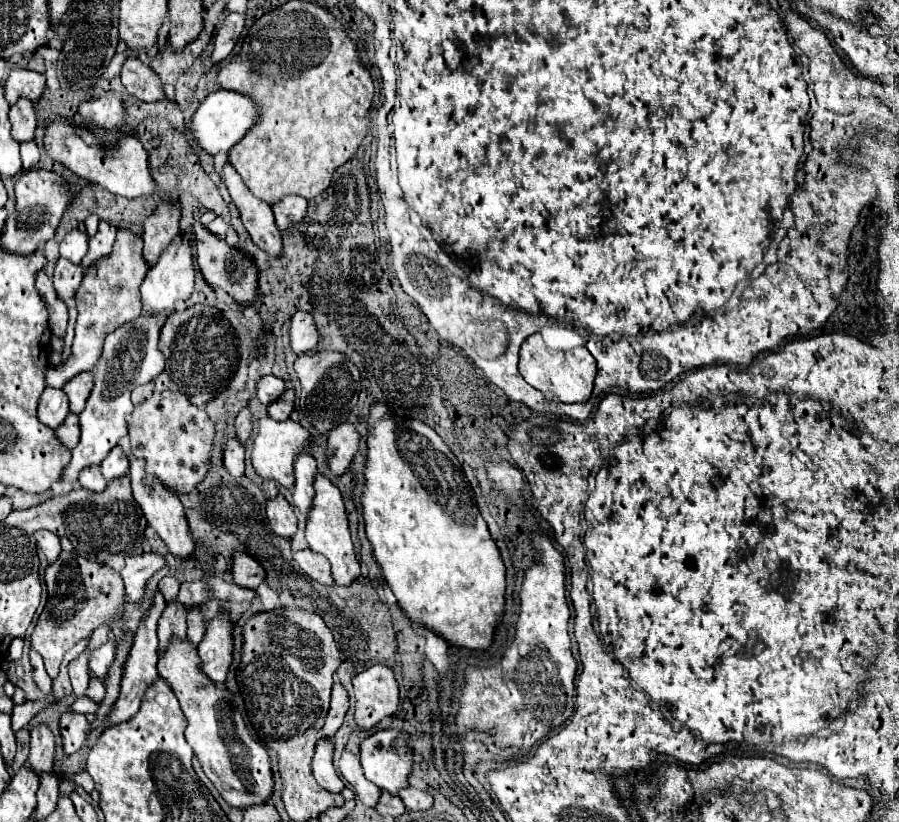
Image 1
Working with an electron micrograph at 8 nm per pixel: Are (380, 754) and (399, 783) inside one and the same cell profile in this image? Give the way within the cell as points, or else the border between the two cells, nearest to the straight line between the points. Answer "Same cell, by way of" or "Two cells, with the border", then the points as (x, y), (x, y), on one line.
Same cell, by way of (383, 771)

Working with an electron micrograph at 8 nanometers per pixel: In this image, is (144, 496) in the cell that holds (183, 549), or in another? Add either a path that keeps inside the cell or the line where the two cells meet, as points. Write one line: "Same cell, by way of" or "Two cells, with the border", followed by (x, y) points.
Same cell, by way of (173, 529)

